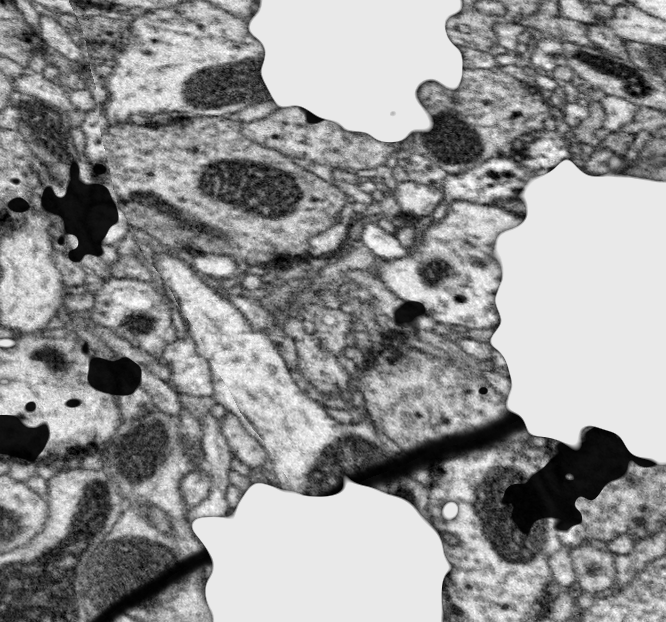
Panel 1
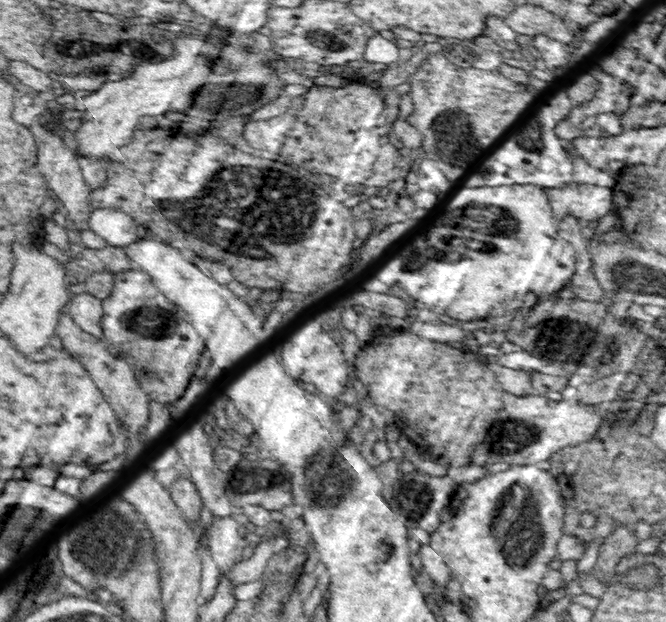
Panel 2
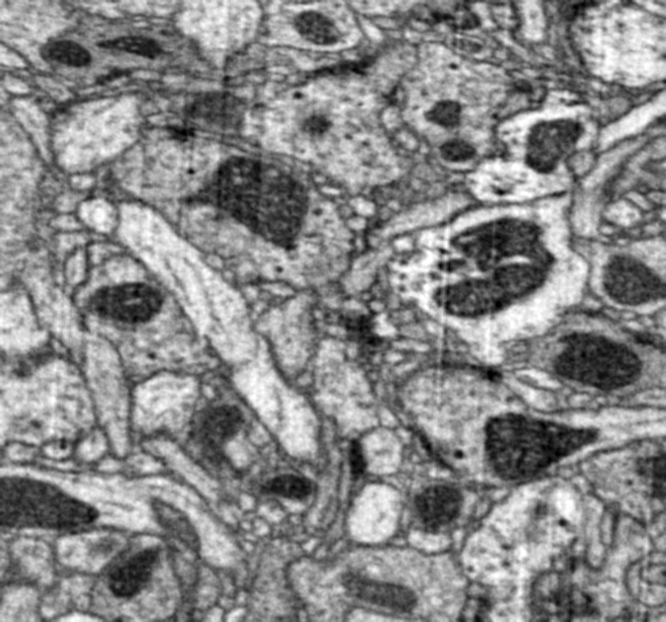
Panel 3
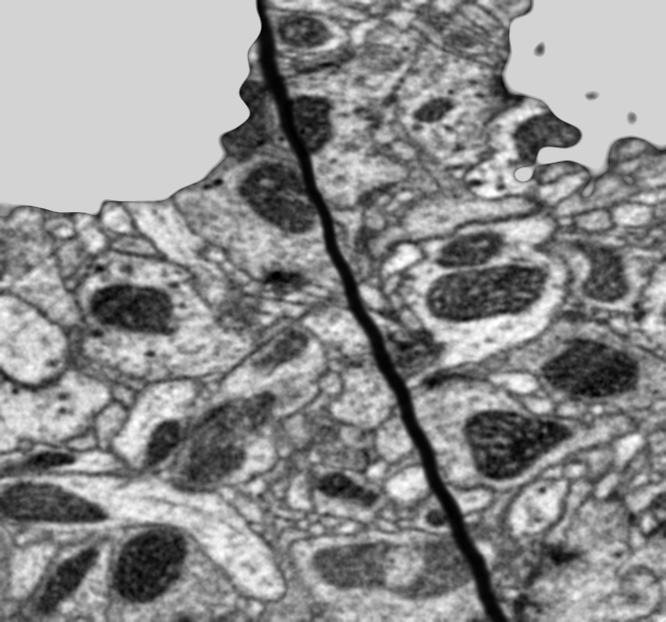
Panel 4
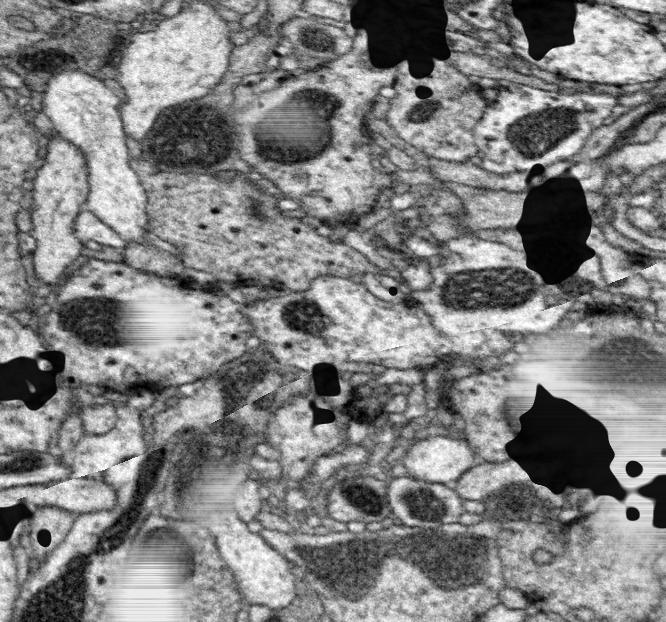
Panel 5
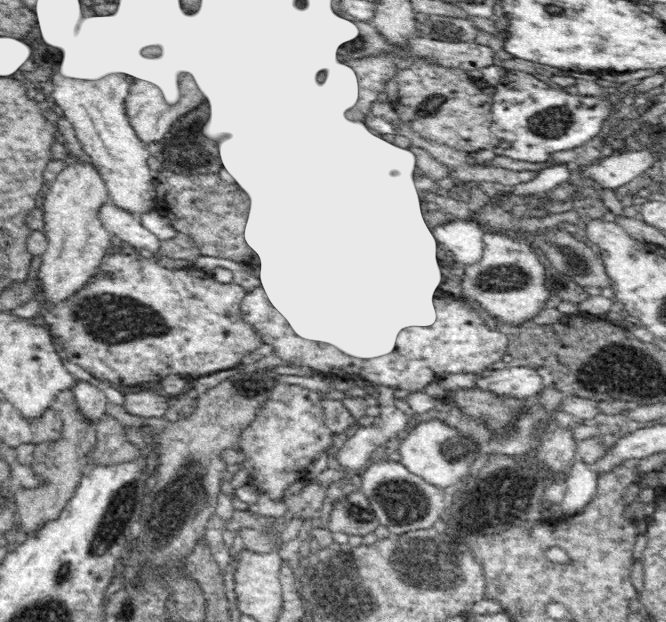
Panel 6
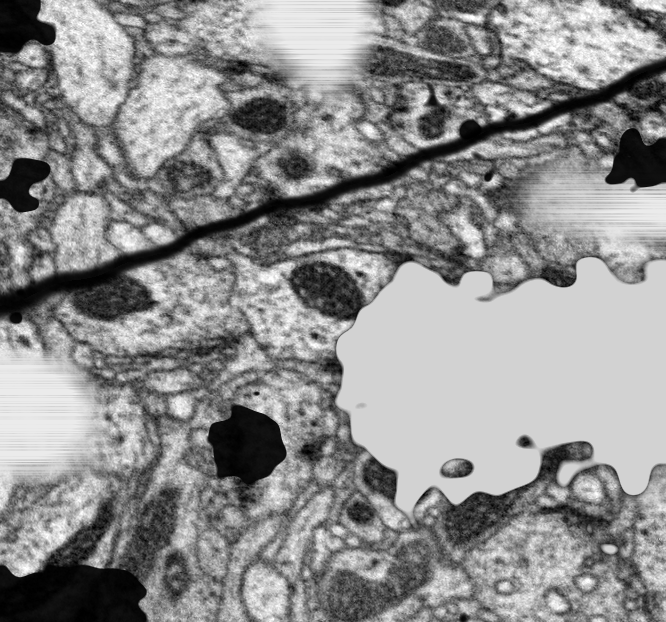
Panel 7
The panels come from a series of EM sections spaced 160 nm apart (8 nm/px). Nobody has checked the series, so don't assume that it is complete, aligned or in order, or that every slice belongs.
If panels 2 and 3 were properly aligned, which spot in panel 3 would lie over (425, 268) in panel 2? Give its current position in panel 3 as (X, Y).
(445, 290)

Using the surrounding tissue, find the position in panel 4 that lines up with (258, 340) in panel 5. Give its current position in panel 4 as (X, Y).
(289, 329)

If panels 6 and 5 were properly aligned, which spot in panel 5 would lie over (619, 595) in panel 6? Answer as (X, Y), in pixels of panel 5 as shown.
(634, 589)

